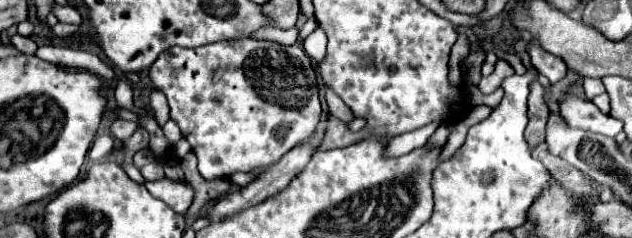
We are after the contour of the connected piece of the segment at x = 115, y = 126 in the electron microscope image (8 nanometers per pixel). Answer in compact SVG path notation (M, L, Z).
M115 119L111 123L111 135L119 141L127 141L135 133L135 129L137 129L137 125L131 121L125 121L125 119Z

